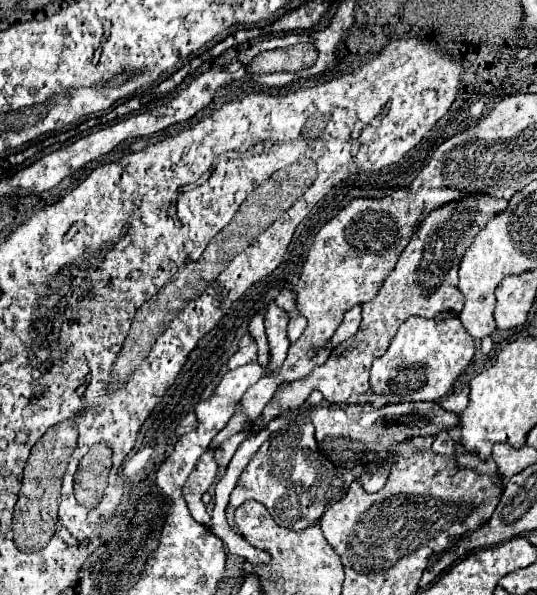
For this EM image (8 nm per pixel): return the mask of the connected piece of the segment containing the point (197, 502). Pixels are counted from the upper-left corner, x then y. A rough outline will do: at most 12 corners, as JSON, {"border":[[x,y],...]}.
{"border":[[214,449],[202,453],[184,489],[184,501],[198,523],[210,527],[202,495],[214,483]]}

